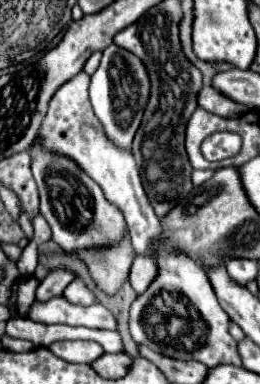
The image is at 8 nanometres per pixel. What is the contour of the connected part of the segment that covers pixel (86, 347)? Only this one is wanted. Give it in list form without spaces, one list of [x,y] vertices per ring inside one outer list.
[[[63,340],[63,342],[53,342],[49,350],[59,356],[61,360],[75,362],[75,364],[91,364],[95,362],[101,354],[103,348],[97,342],[87,340]]]

